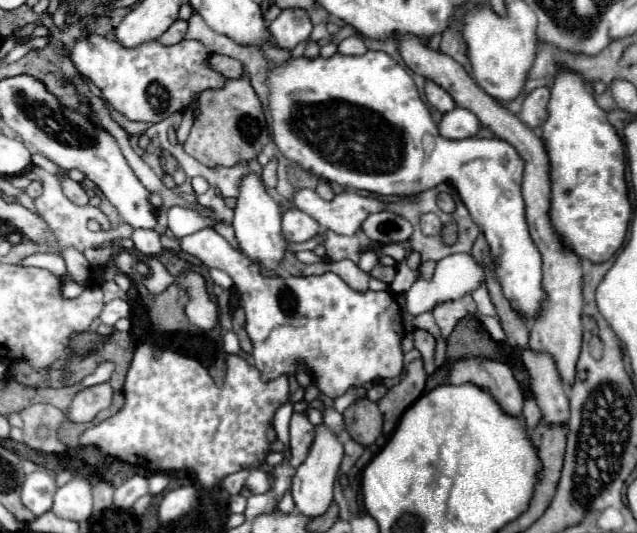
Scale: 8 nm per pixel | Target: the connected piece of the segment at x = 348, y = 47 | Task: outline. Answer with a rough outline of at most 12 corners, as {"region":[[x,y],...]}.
{"region":[[359,35],[339,43],[343,55],[363,55],[367,47]]}

